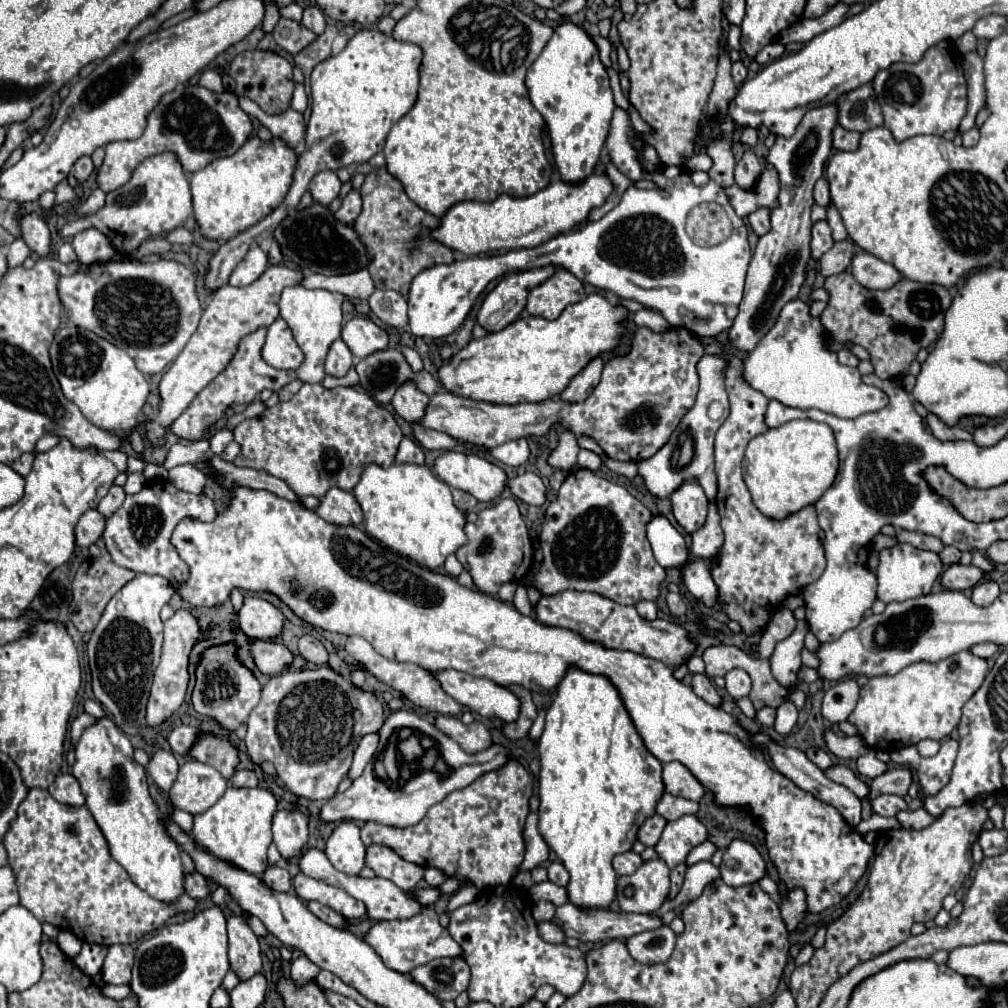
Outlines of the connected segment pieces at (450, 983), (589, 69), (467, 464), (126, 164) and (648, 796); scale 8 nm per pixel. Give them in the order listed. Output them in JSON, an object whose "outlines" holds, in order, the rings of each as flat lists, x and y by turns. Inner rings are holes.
{"outlines":[[[438,958,416,966,410,974,438,1000,454,1000,470,982,470,968,464,958]],[[568,20,554,30,538,60,528,68,526,88,534,108,546,120,546,128,552,140,554,164,562,180,584,180,600,158,616,104,612,98,606,66,600,62,598,48,582,24]],[[446,452,434,462,434,472,450,488,472,494,478,502,490,502,506,488,506,472,472,452]],[[182,84,176,90,168,92,150,112,148,126,140,138,110,142,106,146,108,154,104,158,102,168,98,170,98,184,104,192,112,192,132,178,132,172,142,160,166,150,178,154,186,172,196,172,216,158,232,156,248,140,250,132,252,132,250,118,246,112,240,110,236,94,232,92,218,94,204,86]],[[568,666,556,688,556,698,548,708,546,726,538,740,538,752,542,766,538,790,538,830,570,872,570,882,566,888,570,902,582,908,606,908,616,896,618,876,612,868,612,856,632,848,640,824,654,814,656,800,660,800,664,794,662,762,646,750,618,694,618,688,610,682,610,678,602,674,588,674,578,666]]]}

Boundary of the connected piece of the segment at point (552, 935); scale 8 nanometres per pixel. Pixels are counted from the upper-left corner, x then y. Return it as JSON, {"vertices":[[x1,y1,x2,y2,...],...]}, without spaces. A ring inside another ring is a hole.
{"vertices":[[540,922,540,936,544,936,544,940,548,940,552,944,560,944,566,940,564,930,554,922]]}

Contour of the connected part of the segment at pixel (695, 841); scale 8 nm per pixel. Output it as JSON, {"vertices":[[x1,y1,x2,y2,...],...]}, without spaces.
{"vertices":[[688,814,666,824,654,850,668,864,668,868,676,868,686,860,688,852,694,846,702,844,704,840,706,840,704,824,696,816]]}

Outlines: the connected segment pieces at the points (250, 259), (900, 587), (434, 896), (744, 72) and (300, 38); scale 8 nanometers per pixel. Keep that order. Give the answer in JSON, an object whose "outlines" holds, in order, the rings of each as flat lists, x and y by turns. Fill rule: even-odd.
{"outlines":[[[254,244,248,250,248,254,244,256,244,260,230,274,230,282,228,284,230,286,238,286,238,288,250,286,254,280,258,280,262,276,262,272,266,270,266,264,268,264,266,252,260,246]],[[896,544,892,548,884,548,880,552,880,564,876,570,876,578,878,578,878,600,882,600,884,604,890,602,904,602,922,594,930,594,934,582,938,580,938,576,942,574,944,566,940,562,940,556,936,552,930,550,918,550,910,544]],[[426,888,426,890,416,890,416,892,414,892,414,898,416,898,422,906,434,904,434,902,438,900,438,896,440,896,438,888]],[[742,60,734,62,734,64,732,64,732,78,734,78,734,84,740,86,740,84,746,80,746,76,748,76,748,68,744,66,744,62,742,62]],[[280,18,274,32,272,32,276,44,290,52,290,54,298,54,302,48,306,48,312,40,316,40,316,34,312,30,308,30,304,24,296,22,296,20,288,20,288,18]]]}

